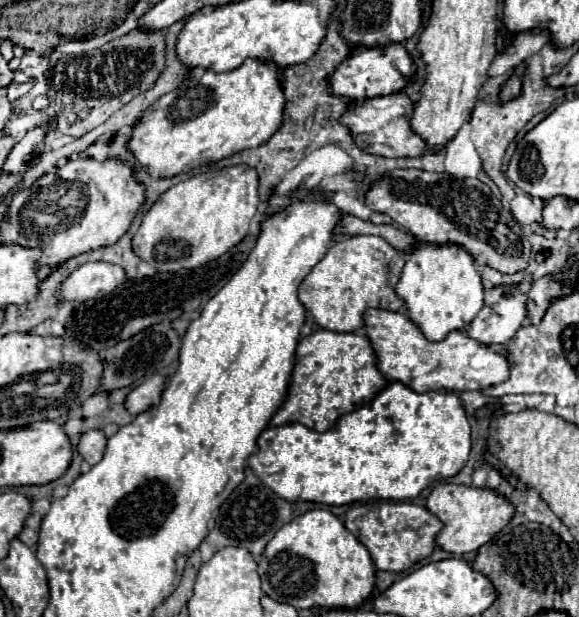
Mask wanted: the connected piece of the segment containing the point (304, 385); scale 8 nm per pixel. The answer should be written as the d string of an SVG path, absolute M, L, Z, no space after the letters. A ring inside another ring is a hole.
M317 330L303 338L295 352L295 366L287 396L281 408L273 414L269 426L283 426L299 422L311 430L327 432L337 420L359 406L369 404L375 394L387 384L375 366L373 348L363 334Z

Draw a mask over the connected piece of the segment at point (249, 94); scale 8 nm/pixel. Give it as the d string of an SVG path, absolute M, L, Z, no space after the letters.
M249 58L243 66L223 74L205 70L197 78L191 76L145 110L143 118L131 128L127 150L153 178L173 178L241 150L257 148L281 124L285 98L279 86L279 74L281 68L275 64Z

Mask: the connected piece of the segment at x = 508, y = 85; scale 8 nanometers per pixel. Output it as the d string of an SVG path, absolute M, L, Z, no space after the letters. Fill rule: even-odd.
M523 64L515 70L515 74L505 82L503 90L501 90L501 100L511 100L519 94L521 90L521 74L523 74Z

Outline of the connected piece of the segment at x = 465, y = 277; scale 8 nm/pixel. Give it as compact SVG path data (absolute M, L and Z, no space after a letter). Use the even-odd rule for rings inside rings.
M417 246L395 286L397 296L405 302L405 314L417 324L427 340L441 342L449 332L465 330L483 308L481 276L471 254L457 246Z

